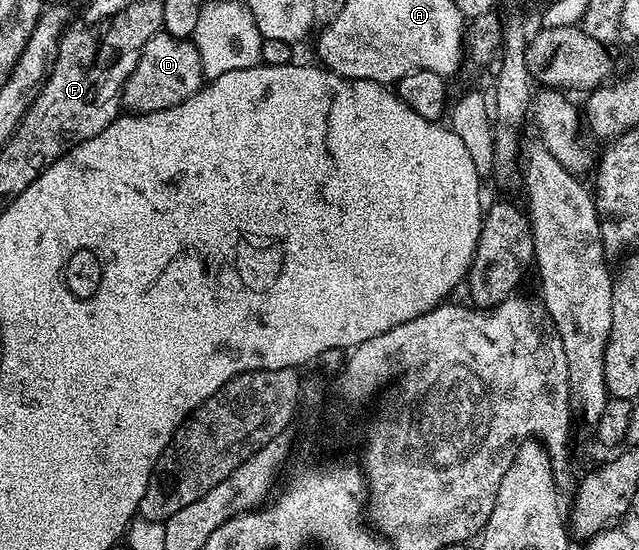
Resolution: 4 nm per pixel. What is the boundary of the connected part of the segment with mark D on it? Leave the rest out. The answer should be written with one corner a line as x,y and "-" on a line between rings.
157,33
154,37
150,37
150,41
146,41
146,45
140,50
136,68
124,83
122,107
125,112
142,115
170,109
197,95
205,83
202,61
198,57
195,43

